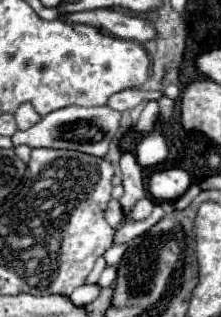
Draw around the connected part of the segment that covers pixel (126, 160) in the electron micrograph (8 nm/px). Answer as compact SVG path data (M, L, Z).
M127 151L121 155L119 161L121 173L123 173L123 187L125 187L125 195L121 197L121 205L123 209L131 209L135 201L145 197L145 183L143 183L143 169L137 163L135 153Z

